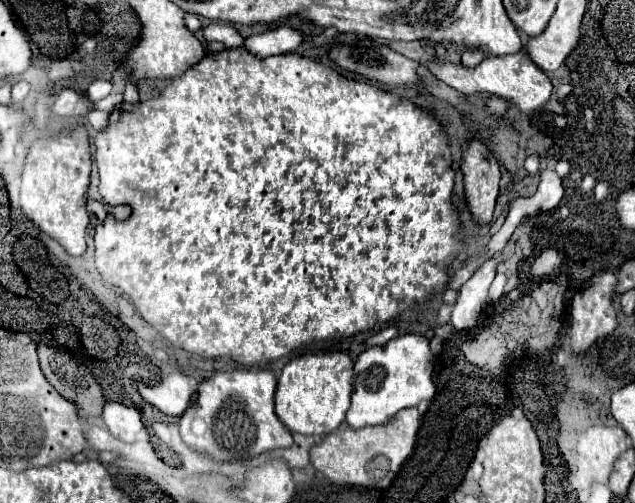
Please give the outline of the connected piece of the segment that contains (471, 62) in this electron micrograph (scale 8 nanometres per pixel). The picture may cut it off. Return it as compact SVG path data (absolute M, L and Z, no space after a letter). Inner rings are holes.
M466 49L466 61L462 61L462 65L474 67L474 65L478 65L484 57L486 57L486 53L484 53L482 49Z

